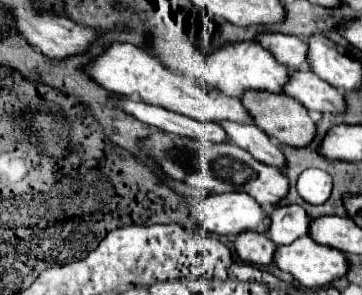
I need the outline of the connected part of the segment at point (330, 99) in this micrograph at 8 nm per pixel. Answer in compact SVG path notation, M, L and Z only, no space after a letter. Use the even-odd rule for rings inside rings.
M294 71L296 77L292 77L292 85L288 85L288 95L298 99L306 109L316 111L316 113L332 113L332 115L342 115L346 113L346 99L344 93L334 89L330 83L322 81L314 71Z

